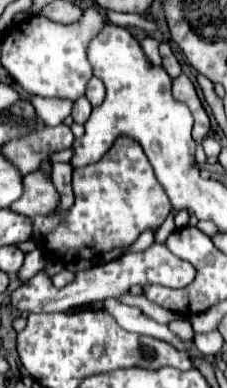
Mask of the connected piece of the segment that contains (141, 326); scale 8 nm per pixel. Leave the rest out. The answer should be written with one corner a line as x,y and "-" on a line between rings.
106,298
106,300
102,300
102,306
104,306
104,310
106,310
110,316
114,316
114,320
118,322
118,326
124,328
124,330
128,330
128,332
148,334
148,336
166,340
166,342
170,342
174,348
178,348
178,350
182,350
182,352
190,352
190,348
192,348
192,342
180,340
176,334
172,334
172,332
168,330
168,326
158,324
158,322
146,318
146,316
142,314
142,310
136,308
136,306
126,306
126,304
122,304
118,298

